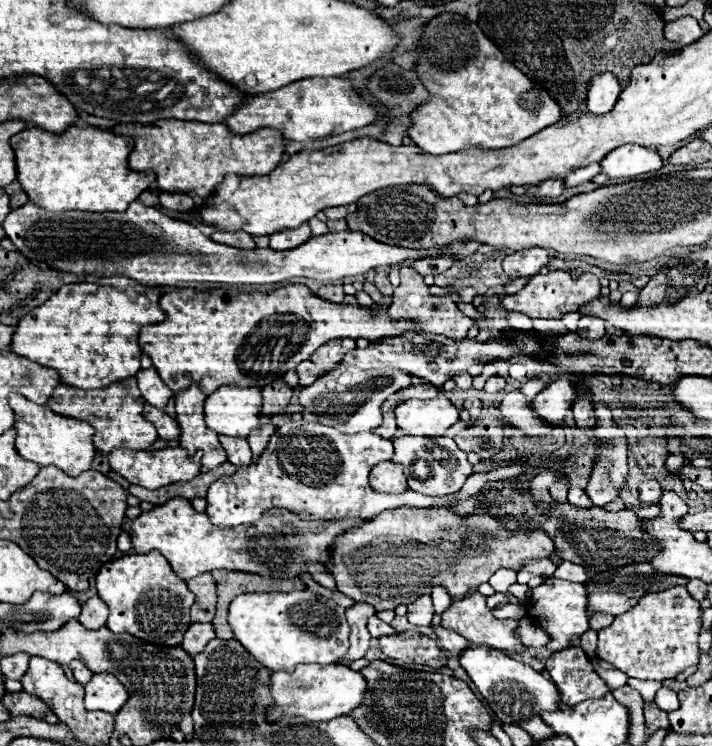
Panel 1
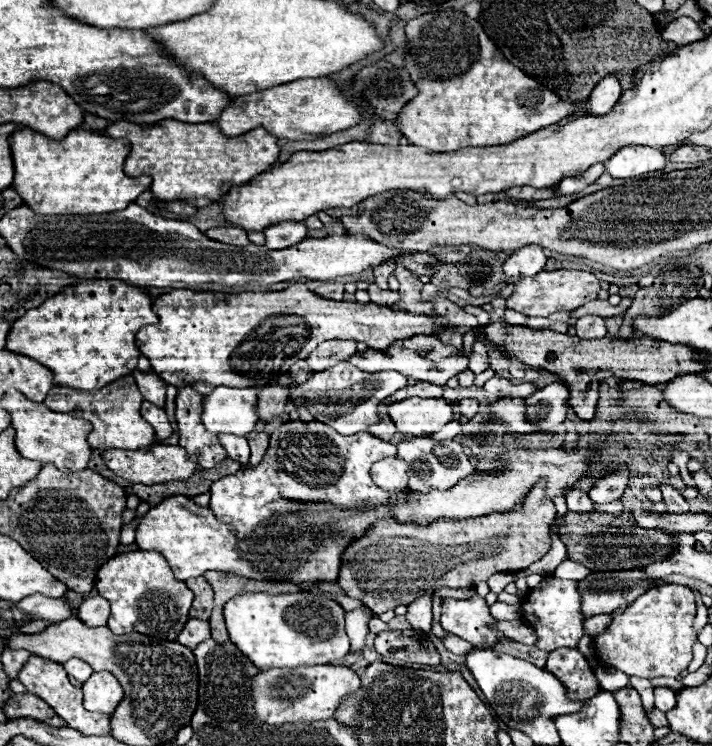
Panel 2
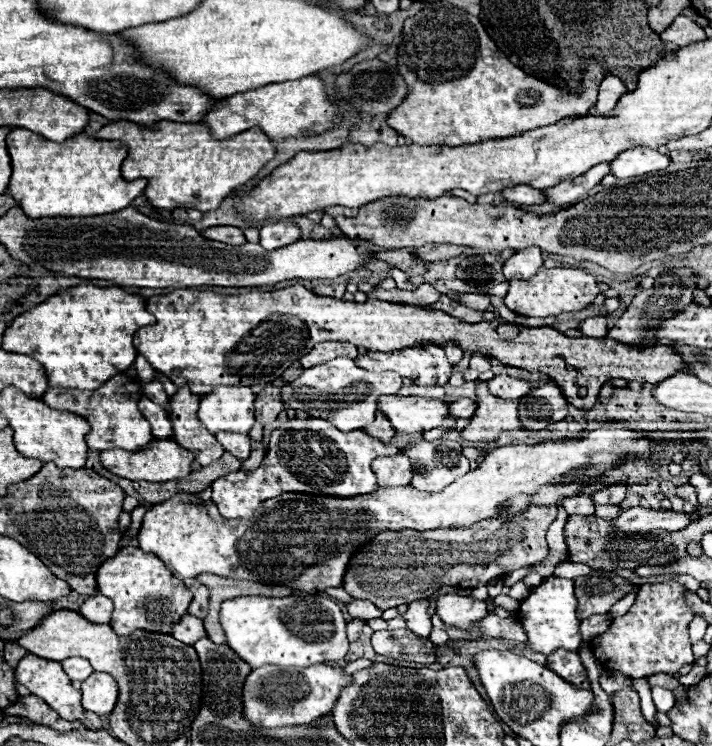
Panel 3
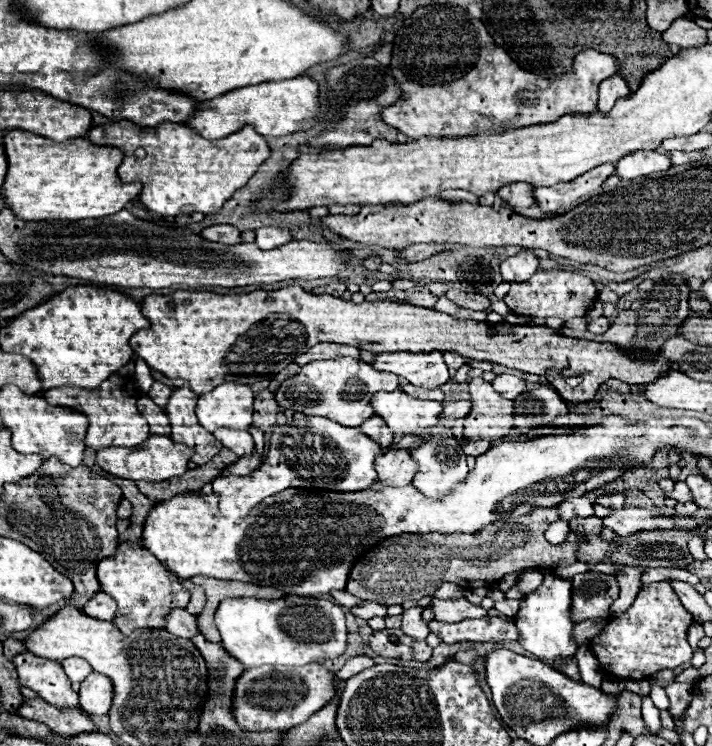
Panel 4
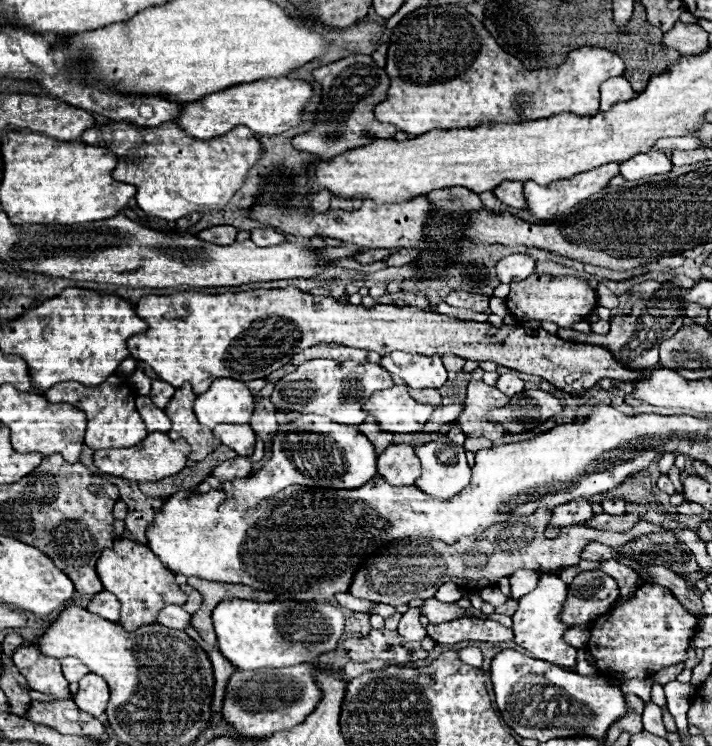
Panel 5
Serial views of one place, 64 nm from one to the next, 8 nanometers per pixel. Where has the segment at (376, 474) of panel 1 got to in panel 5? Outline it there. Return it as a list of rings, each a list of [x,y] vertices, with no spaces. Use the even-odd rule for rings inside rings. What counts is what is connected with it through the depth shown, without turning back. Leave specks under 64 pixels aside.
[[[392,444],[378,454],[378,474],[394,486],[412,486],[420,478],[420,460],[410,444]]]

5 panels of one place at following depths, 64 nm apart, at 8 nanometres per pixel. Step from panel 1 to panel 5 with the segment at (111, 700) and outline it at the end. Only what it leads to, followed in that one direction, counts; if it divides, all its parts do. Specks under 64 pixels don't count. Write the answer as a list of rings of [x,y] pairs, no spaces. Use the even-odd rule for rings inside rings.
[[[86,674],[80,682],[78,682],[78,692],[74,694],[74,704],[92,716],[100,716],[106,710],[110,692],[106,682],[96,676],[96,674]]]

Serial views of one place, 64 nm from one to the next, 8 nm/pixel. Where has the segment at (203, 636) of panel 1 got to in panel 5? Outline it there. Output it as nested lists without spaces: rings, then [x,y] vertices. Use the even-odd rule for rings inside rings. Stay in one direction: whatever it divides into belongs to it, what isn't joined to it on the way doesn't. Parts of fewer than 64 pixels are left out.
[[[170,604],[166,608],[162,608],[156,616],[156,622],[162,624],[162,626],[168,626],[168,628],[178,628],[178,630],[184,630],[186,624],[190,624],[190,614],[182,610],[182,606],[178,604]]]

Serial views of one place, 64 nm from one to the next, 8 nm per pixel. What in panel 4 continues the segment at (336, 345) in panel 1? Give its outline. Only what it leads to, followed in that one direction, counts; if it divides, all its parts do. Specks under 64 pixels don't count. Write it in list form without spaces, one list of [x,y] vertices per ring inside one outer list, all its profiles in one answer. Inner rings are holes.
[[[316,344],[312,350],[300,354],[294,358],[294,362],[298,366],[304,366],[308,362],[314,362],[314,360],[332,360],[332,358],[342,358],[342,356],[348,356],[348,358],[360,358],[360,350],[352,348],[352,346],[336,346],[336,344]]]

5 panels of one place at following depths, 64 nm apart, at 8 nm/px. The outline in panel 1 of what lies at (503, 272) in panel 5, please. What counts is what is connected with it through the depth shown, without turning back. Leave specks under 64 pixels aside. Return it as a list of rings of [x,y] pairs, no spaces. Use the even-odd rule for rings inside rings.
[[[528,248],[514,252],[502,260],[502,268],[510,278],[534,276],[538,274],[550,260],[550,252],[546,248]]]

